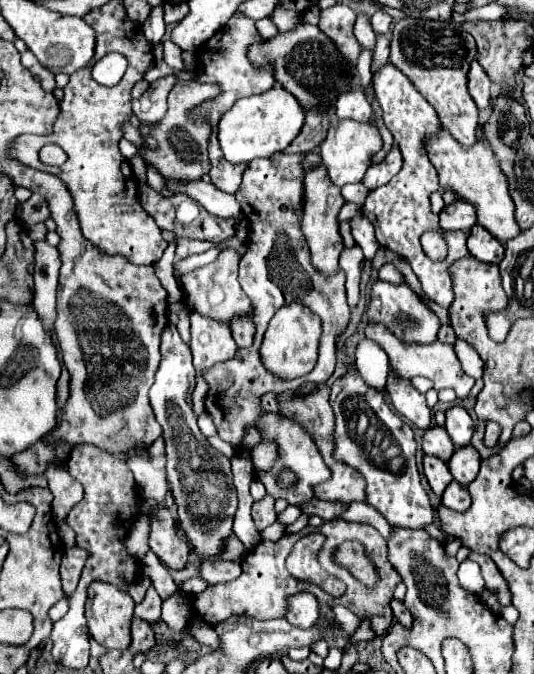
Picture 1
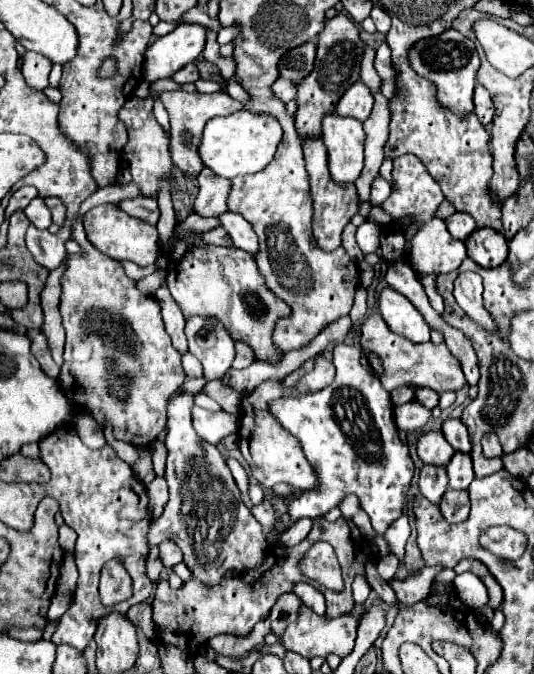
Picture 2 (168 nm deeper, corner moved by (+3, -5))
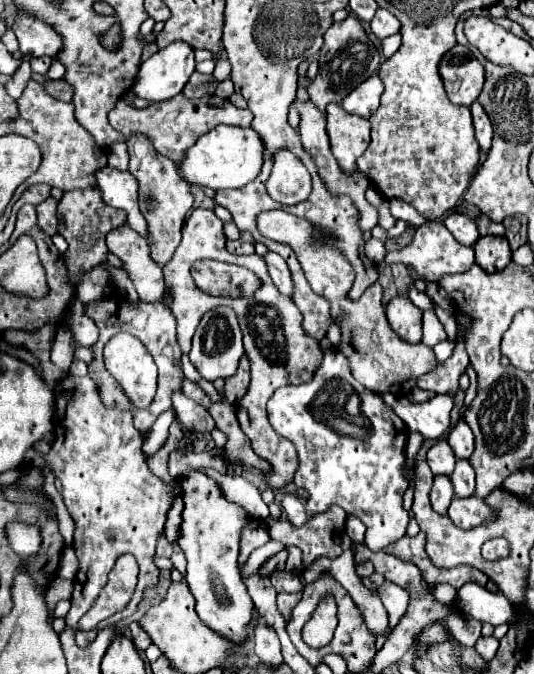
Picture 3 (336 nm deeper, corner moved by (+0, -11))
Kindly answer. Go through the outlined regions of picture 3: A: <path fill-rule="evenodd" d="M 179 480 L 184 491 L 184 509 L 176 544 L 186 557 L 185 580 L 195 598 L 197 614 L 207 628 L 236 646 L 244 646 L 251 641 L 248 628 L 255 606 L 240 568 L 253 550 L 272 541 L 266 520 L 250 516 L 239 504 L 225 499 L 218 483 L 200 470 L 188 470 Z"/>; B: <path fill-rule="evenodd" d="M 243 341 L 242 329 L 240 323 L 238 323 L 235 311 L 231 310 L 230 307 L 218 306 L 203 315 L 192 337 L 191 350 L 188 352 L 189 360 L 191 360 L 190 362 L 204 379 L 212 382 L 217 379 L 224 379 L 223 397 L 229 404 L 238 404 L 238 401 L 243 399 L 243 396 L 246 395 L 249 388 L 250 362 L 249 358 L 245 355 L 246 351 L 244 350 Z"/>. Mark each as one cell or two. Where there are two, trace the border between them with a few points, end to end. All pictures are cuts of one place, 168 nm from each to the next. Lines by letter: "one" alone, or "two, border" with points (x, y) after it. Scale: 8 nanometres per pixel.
A: two, border (249, 515), (239, 539), (237, 558), (239, 568)
B: two, border (244, 354), (238, 362), (236, 372), (224, 379)

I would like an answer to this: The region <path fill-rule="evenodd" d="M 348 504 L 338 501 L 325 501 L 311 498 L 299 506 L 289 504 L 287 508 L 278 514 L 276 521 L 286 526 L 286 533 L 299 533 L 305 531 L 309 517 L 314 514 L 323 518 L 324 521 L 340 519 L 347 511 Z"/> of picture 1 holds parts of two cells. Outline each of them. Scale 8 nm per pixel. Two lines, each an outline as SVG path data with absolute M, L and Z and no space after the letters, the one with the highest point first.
M311 498L311 500L303 502L298 507L301 510L301 516L299 516L296 522L290 524L290 526L286 526L287 534L305 531L309 517L314 514L323 518L324 521L340 519L340 516L347 511L348 504Z
M289 504L283 512L278 514L276 521L285 526L290 526L290 524L299 519L299 516L301 516L301 510L299 510L299 507Z

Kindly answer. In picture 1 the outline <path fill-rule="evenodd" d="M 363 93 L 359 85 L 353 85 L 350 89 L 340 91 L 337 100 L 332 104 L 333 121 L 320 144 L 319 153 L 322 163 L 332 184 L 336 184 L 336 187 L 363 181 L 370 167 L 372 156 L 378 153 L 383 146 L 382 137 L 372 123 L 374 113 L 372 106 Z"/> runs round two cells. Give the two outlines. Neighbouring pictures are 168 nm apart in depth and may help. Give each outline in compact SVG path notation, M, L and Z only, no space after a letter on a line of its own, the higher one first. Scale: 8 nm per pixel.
M353 85L350 89L340 91L337 100L332 104L334 118L372 122L374 112L367 96L363 93L359 85Z
M333 118L319 149L322 163L332 184L336 184L336 187L343 187L346 184L363 181L363 177L370 167L372 156L376 152L378 153L383 146L381 138L377 127L372 122L357 122L350 120L350 118Z

